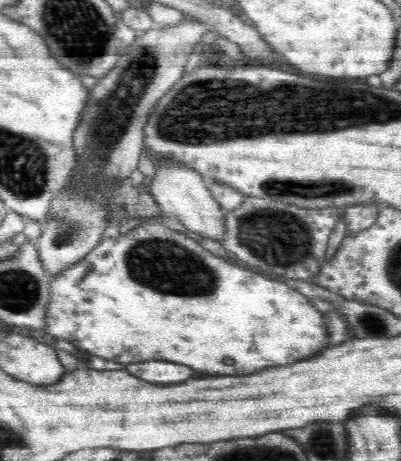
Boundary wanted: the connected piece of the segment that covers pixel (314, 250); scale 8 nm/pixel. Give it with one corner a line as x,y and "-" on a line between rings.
248,195
236,210
224,216
222,248
248,266
285,278
308,281
324,262
328,236
340,219
341,209
306,210
272,199

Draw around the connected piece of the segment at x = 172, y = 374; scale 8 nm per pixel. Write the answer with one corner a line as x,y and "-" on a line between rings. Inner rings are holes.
148,360
148,362
140,362
140,364
130,364
130,366
126,366
126,372
130,372
132,376
138,376
142,380
156,382
156,384
184,382
184,380
192,378
192,374
194,374
192,368
180,366
174,362
166,362
166,360

